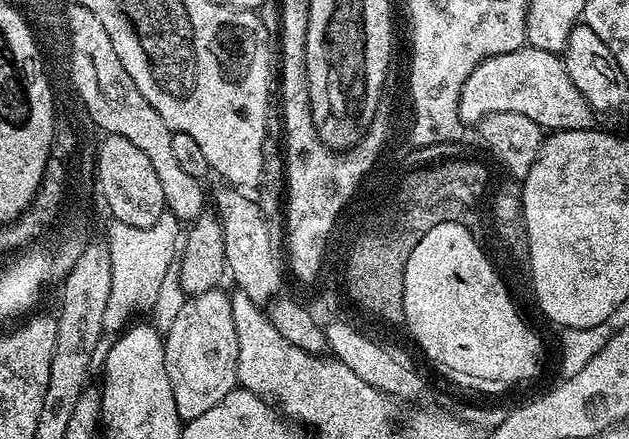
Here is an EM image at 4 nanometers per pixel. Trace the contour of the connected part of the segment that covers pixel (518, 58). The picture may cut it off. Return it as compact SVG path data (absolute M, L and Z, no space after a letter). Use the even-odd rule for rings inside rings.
M525 46L516 52L507 52L482 61L466 78L460 91L458 116L472 126L479 125L484 117L499 112L526 114L545 130L582 130L594 124L592 107L582 98L578 86L570 82L564 61L555 52Z

